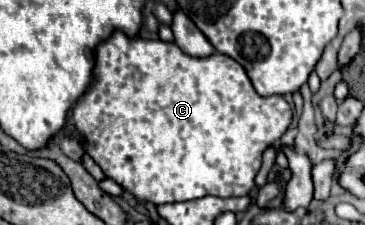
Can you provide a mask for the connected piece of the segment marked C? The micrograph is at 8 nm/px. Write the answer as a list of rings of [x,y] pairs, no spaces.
[[[113,30],[113,34],[97,44],[97,56],[95,56],[95,68],[93,68],[93,80],[87,88],[87,92],[73,104],[73,122],[75,130],[83,138],[83,148],[85,152],[95,160],[95,164],[101,166],[107,178],[117,182],[125,192],[135,196],[137,200],[147,200],[153,204],[167,204],[167,202],[187,202],[187,200],[197,200],[207,194],[211,196],[245,196],[255,184],[253,178],[257,170],[261,168],[261,154],[267,146],[273,146],[283,132],[291,124],[291,106],[281,98],[281,96],[259,96],[247,80],[247,74],[243,72],[241,64],[235,64],[229,56],[223,56],[219,52],[205,56],[205,58],[195,58],[185,54],[175,42],[163,42],[163,40],[143,40],[143,38],[129,38],[121,30]]]

